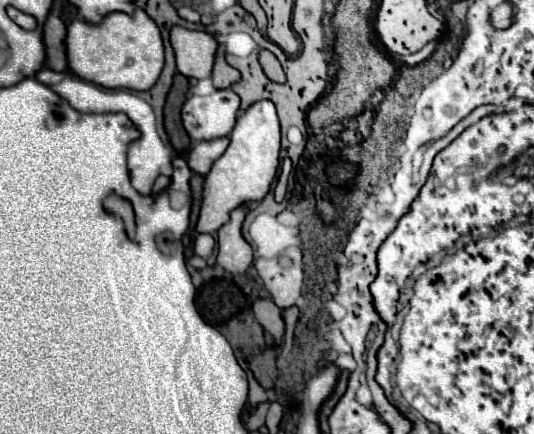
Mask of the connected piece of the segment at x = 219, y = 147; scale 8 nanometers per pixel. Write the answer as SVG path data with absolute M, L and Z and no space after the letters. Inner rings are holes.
M214 138L214 140L202 140L196 142L190 150L188 156L188 166L192 172L196 174L208 174L208 170L212 168L212 164L216 162L216 158L220 158L228 146L228 138Z

